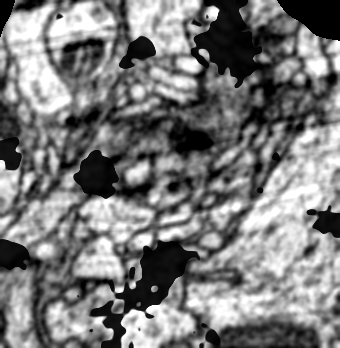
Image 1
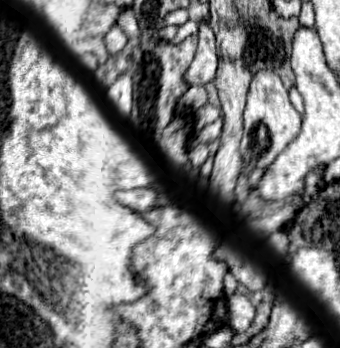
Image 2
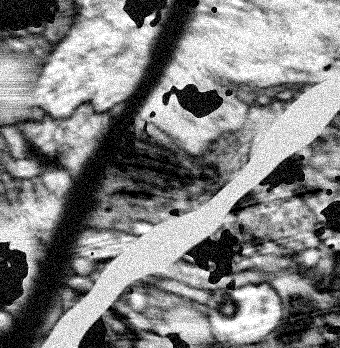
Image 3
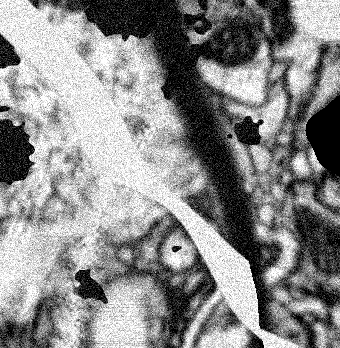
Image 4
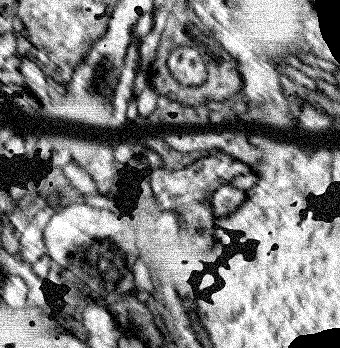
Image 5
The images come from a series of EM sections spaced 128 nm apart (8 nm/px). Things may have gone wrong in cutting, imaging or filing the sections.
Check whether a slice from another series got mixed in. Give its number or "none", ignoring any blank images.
none

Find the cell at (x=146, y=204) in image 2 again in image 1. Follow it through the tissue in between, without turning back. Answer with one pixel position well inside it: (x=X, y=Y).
(x=213, y=240)

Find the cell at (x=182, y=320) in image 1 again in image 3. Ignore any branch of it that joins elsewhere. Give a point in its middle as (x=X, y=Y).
(x=77, y=143)

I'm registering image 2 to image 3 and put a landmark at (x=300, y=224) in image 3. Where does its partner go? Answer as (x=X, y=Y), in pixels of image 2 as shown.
(x=182, y=40)

